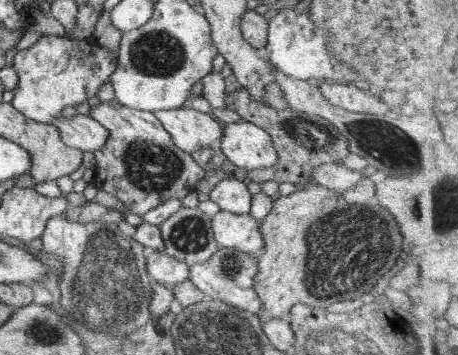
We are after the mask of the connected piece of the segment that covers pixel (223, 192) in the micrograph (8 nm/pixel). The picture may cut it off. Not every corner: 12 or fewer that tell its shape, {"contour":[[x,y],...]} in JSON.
{"contour":[[227,177],[209,195],[221,211],[246,214],[247,181]]}

